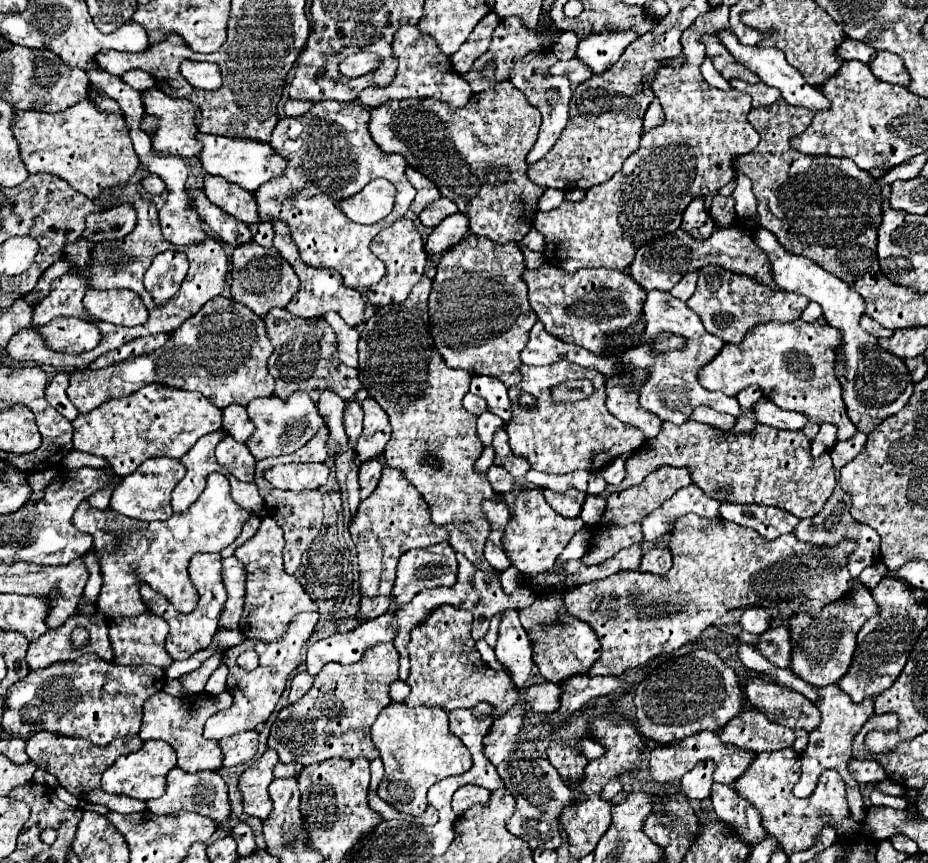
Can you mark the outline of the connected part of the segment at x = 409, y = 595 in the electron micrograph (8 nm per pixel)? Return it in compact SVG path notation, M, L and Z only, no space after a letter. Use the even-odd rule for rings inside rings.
M448 542L430 546L430 548L422 548L422 550L408 550L398 560L398 572L396 572L392 596L396 598L398 608L402 608L404 604L408 604L408 600L412 600L418 592L422 592L426 588L440 588L440 586L448 588L448 586L456 584L456 574L458 574L458 562L452 552L452 546Z

